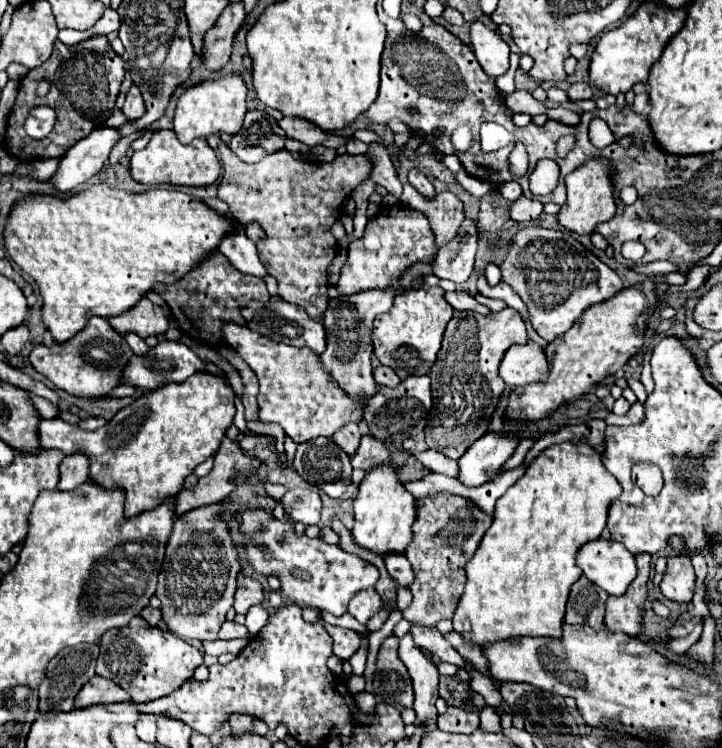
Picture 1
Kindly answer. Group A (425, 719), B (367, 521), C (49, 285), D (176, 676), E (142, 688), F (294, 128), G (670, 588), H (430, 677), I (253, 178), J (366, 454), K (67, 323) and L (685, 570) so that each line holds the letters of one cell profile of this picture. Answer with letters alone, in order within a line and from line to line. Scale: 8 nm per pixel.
A H
B
C K
D E
F
G L
I
J

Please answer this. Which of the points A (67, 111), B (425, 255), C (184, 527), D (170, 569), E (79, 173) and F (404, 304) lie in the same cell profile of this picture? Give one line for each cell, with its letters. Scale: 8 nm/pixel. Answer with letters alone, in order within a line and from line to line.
A
B
C D
E
F

